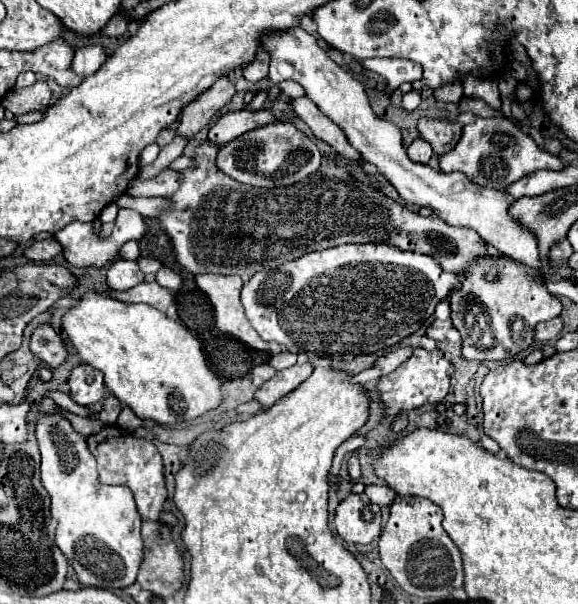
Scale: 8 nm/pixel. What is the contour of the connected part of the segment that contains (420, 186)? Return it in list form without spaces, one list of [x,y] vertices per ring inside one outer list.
[[[301,26],[291,28],[281,34],[265,36],[263,48],[271,56],[271,68],[269,68],[269,86],[263,92],[259,92],[249,103],[252,110],[264,109],[269,90],[273,84],[283,80],[295,80],[305,90],[307,96],[319,106],[325,116],[329,116],[347,136],[353,148],[361,152],[361,158],[375,164],[377,170],[391,182],[391,186],[399,192],[401,200],[419,208],[431,208],[435,216],[441,216],[447,224],[473,228],[487,244],[497,248],[497,252],[511,256],[523,264],[529,264],[531,268],[539,270],[539,252],[537,252],[537,240],[533,234],[529,234],[525,228],[521,228],[509,214],[509,202],[505,196],[491,188],[481,188],[473,184],[465,174],[453,172],[435,172],[427,164],[415,164],[409,160],[403,144],[401,144],[401,132],[395,124],[381,120],[373,114],[369,106],[369,98],[365,94],[365,86],[353,78],[351,72],[337,66],[325,50],[317,44],[317,40],[307,34]]]

